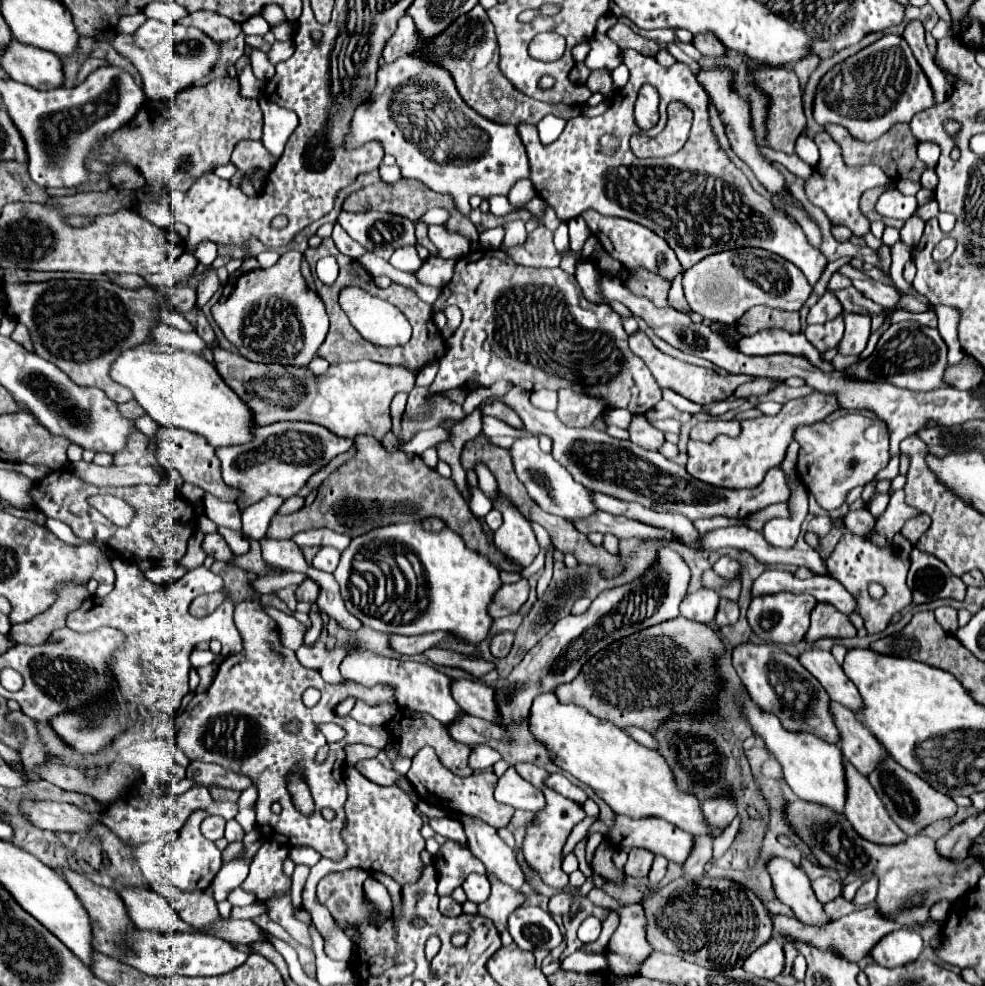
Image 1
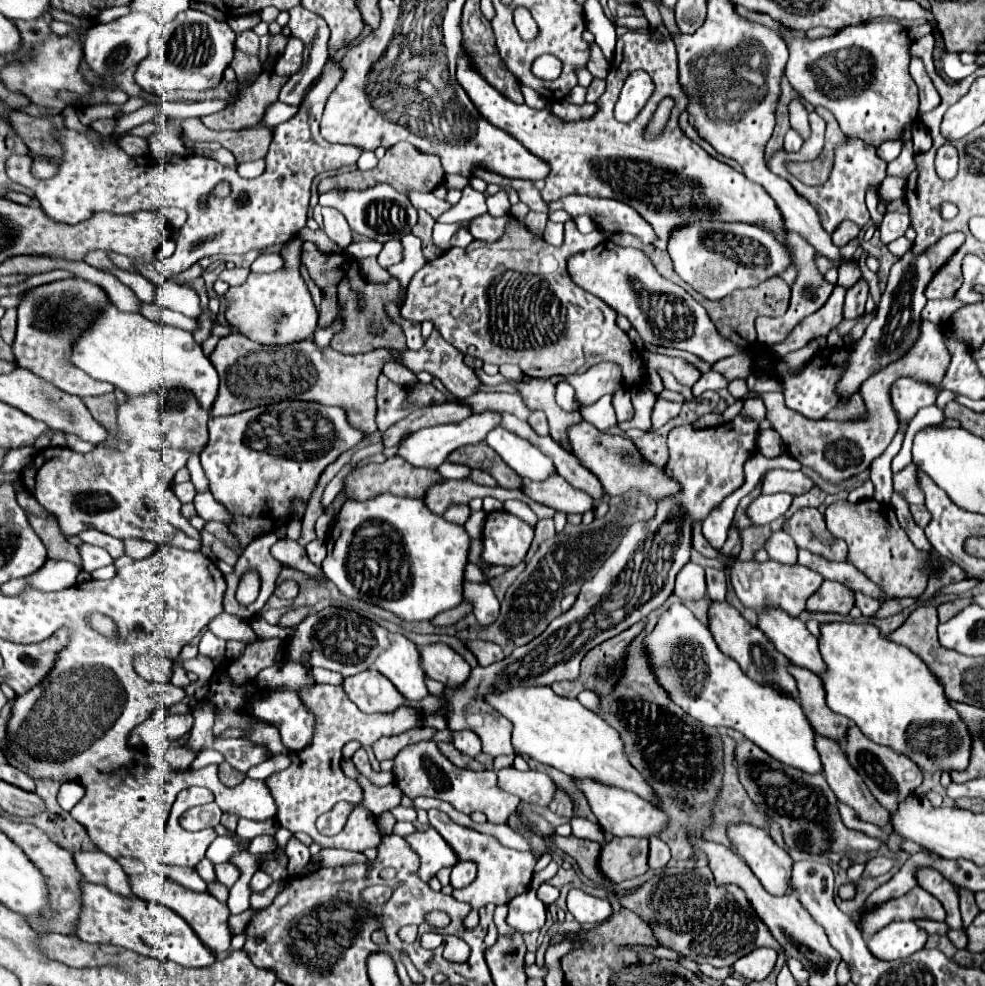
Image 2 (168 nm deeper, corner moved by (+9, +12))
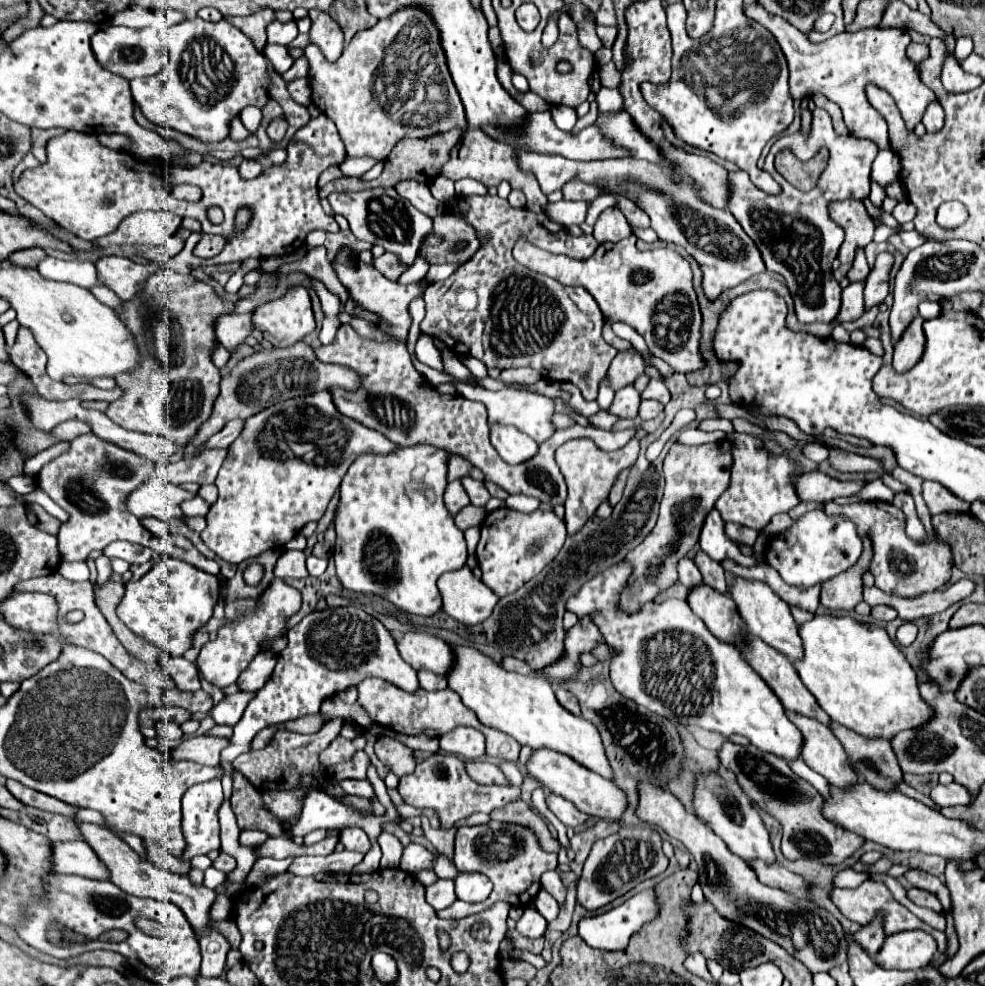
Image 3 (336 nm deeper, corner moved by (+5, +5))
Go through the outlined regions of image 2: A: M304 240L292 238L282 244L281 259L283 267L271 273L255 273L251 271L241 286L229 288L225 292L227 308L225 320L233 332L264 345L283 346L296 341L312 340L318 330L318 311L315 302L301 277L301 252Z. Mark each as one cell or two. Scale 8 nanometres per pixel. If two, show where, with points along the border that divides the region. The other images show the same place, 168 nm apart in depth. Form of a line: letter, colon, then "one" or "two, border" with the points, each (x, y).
A: one

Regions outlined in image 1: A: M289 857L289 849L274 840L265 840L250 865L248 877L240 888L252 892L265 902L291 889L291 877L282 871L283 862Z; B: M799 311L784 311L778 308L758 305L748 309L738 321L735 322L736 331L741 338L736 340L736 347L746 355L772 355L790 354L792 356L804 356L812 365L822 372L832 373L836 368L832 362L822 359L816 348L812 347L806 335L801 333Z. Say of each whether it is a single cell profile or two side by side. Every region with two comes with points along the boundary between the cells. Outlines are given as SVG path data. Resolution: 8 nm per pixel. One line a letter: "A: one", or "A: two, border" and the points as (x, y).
A: one
B: two, border (800, 332), (791, 333), (786, 329), (768, 327), (759, 329), (751, 335), (741, 337)

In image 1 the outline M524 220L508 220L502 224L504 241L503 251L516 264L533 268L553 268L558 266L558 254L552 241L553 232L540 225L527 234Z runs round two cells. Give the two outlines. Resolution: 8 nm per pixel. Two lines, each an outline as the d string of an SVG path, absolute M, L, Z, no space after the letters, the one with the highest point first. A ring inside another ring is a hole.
M517 218L516 220L508 220L501 225L506 233L504 234L504 241L501 242L502 248L509 248L524 244L527 238L527 230L525 230L524 224L524 220Z
M540 225L527 234L524 244L503 248L503 251L516 264L533 268L557 267L559 259L552 238L553 232L544 225Z

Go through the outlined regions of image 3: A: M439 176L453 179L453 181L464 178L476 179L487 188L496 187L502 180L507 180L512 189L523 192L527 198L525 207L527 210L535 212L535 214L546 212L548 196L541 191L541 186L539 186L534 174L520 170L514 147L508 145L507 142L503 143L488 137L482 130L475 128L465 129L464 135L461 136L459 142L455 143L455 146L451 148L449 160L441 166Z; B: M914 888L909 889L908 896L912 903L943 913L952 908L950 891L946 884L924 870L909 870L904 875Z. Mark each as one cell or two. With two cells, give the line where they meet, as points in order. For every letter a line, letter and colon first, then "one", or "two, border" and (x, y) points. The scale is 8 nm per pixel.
A: one
B: two, border (914, 888), (918, 887), (932, 892), (945, 910)

